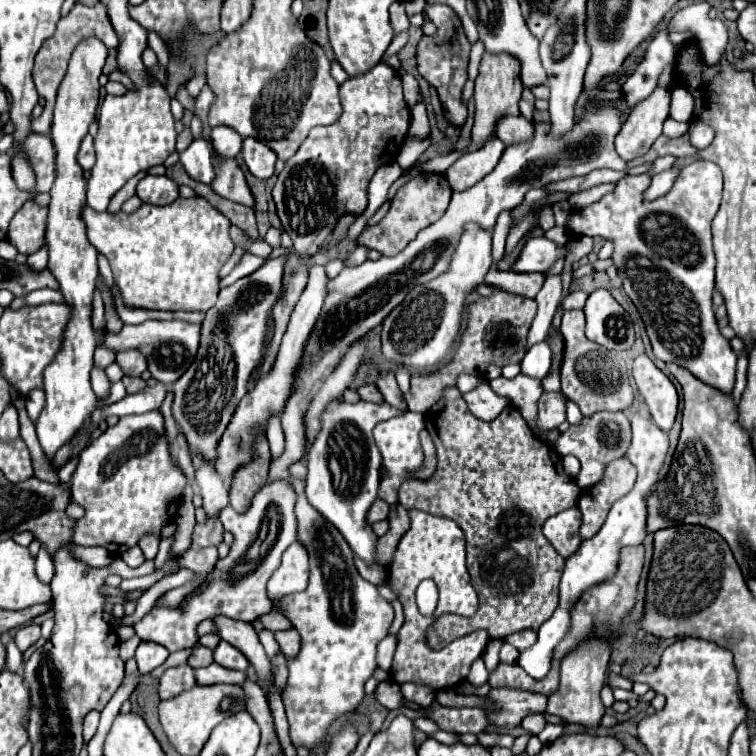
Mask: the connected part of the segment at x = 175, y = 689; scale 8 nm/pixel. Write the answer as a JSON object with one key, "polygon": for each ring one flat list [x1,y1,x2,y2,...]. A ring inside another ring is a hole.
{"polygon":[[178,665,164,671,164,675,160,677,158,693,160,693,160,699,172,699,182,691,192,689,194,685,196,685,194,669,190,665]]}

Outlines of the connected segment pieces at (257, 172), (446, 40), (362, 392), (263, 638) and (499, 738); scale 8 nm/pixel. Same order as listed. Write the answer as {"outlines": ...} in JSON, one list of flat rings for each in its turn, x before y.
{"outlines":[[[248,137,242,145,242,159,248,167,248,171,258,179,270,179,274,175,274,163,276,153,268,149,264,143,258,143,256,139]],[[428,5,424,9,424,13,428,15,428,19,436,25,436,33,432,37,422,37,416,49,416,63,418,63,418,73,438,91,444,115,448,119,448,123,452,123,454,127,462,127,466,117,468,117,468,109,462,103,462,87,468,79,468,53,470,53,470,41,464,33,462,21,460,17,448,7,448,5]],[[362,385,358,387,358,397,362,401,370,401,370,403,384,403,384,399,380,397,380,391,376,391,376,385]],[[263,629,259,634,258,634,259,640,262,643,264,650,266,654,268,655,270,661,273,660,273,658,281,652,279,648,277,648,277,642,274,638,273,632]],[[478,733,478,743,484,747,494,747,494,745,504,745,504,747,512,747,514,737,512,735,500,735,500,733]]]}

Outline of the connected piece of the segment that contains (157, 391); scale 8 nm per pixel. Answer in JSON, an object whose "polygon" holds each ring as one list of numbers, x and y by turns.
{"polygon":[[156,383,152,387,146,387,142,389,140,393,134,393,134,395,126,395,122,401,114,403,112,407,106,407,104,411,94,411,92,413,92,421,94,421,94,427,98,427,98,421,102,417,108,417,108,415,132,415,132,413,148,413,148,411,154,411,154,409,160,409,164,397,166,397,166,391,168,391,168,385,166,383]]}

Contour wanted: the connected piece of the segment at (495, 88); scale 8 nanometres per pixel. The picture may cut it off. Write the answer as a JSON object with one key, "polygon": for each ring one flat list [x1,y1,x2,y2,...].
{"polygon":[[484,53,480,63,480,73,476,79,474,101,476,101,476,121,472,129,472,143,484,143,496,127,500,115,518,115,518,101,522,95,522,81,520,81,520,61,508,53]]}

